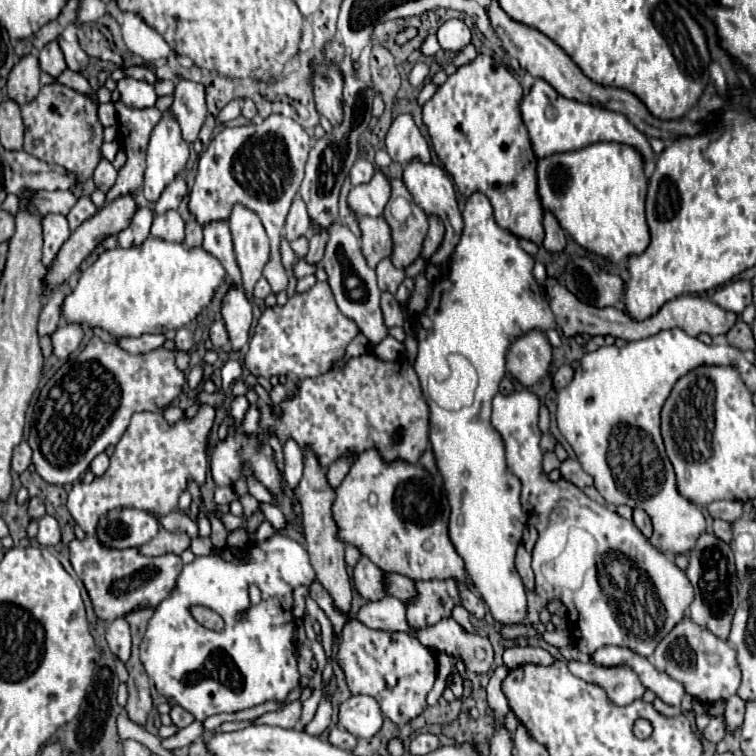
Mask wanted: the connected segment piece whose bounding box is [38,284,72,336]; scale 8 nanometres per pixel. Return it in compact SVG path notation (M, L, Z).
M62 284L62 286L56 286L50 294L48 294L48 300L46 300L46 306L42 308L40 312L40 320L38 320L38 334L44 336L44 334L52 334L56 328L58 328L58 322L60 322L60 316L62 316L62 304L64 304L64 298L72 292L72 288L68 284Z

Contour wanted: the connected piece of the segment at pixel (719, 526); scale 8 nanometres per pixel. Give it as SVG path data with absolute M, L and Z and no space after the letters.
M714 520L714 534L716 534L718 538L722 538L724 542L730 542L730 538L732 538L730 524L724 522L724 520Z

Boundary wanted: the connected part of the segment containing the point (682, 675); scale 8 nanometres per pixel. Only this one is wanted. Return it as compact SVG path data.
M688 614L656 646L652 662L658 670L668 672L674 680L682 682L686 692L704 704L710 704L720 698L728 700L732 694L738 692L740 686L740 666L734 654L734 646L730 646L728 640L710 634L710 630L690 622Z

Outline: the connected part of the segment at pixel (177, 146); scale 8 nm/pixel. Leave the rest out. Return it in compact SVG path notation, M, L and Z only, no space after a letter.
M166 112L158 126L154 126L150 134L150 144L146 150L146 172L144 172L144 196L154 202L166 184L174 180L184 170L188 162L188 144L182 138L182 130L178 120Z

